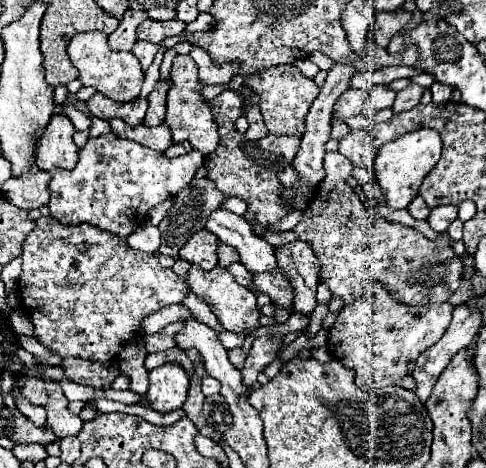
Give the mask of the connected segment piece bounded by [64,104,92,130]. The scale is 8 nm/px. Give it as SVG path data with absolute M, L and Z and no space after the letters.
M64 104L64 114L68 114L68 118L72 120L72 124L74 124L76 130L88 130L92 126L92 120L86 114L78 112L76 108L70 108L68 104Z

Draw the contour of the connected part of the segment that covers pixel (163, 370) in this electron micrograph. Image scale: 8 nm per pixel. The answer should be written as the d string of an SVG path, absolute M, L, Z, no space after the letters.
M164 364L150 372L146 400L152 410L166 414L182 408L188 392L188 376L178 364Z

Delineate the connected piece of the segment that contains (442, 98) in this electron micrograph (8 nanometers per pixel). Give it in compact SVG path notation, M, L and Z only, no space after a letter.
M435 82L431 88L432 101L440 104L451 100L453 88L446 84Z

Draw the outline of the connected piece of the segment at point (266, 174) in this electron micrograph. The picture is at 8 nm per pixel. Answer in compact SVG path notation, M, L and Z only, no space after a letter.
M231 90L222 91L209 103L214 120L218 125L220 142L214 154L208 154L204 158L204 164L208 166L208 178L216 182L218 190L222 190L228 196L236 196L248 202L248 210L244 214L246 220L254 224L274 224L280 218L284 218L290 210L286 208L286 202L282 200L282 184L278 182L276 174L292 164L292 158L296 156L300 148L300 138L294 136L268 136L258 142L244 140L242 134L236 132L235 122L241 116L242 100L238 93Z

